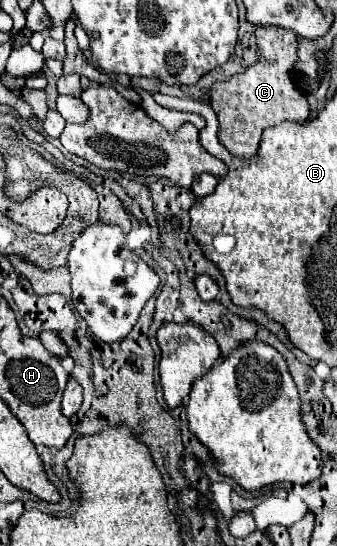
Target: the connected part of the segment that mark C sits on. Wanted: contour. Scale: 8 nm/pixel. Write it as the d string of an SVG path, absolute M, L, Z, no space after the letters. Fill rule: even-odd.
M260 26L256 30L256 44L264 60L260 60L254 68L248 68L246 72L230 78L228 82L218 82L212 86L210 106L214 106L214 112L218 116L220 128L218 128L218 140L220 144L238 158L248 160L256 154L260 148L260 138L264 128L294 120L304 122L310 114L306 96L294 82L294 60L296 60L296 34L292 30L284 28L264 28Z

